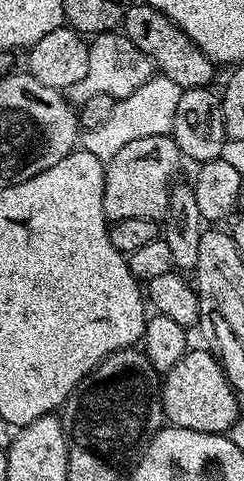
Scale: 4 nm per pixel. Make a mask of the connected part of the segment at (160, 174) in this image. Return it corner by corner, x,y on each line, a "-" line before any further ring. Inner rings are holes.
170,133
146,136
126,144
121,152
105,162
103,207
108,220
120,222
130,220
132,216
162,219
168,213
167,205
179,162
181,155

